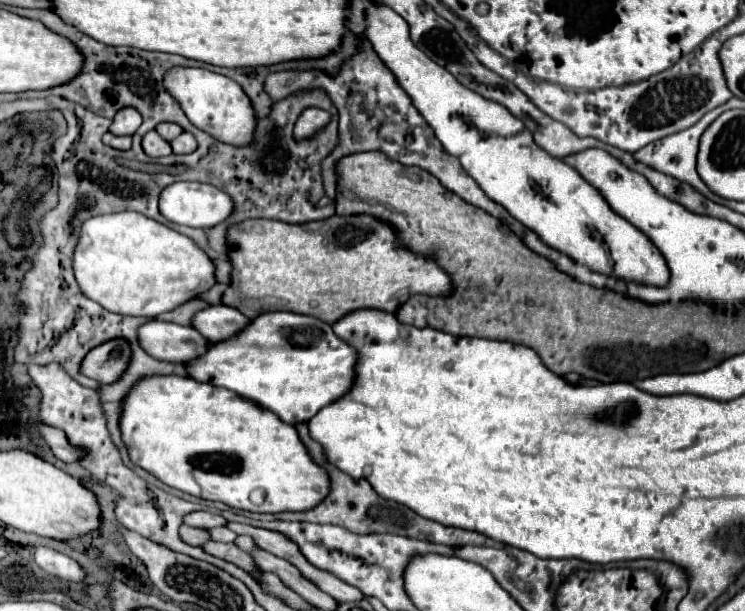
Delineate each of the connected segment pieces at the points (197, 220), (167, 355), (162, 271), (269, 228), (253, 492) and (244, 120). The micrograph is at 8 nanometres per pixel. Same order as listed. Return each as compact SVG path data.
M178 181L166 187L160 193L160 213L170 221L178 225L188 225L188 227L214 227L222 223L230 213L232 213L232 199L224 195L220 189L204 183L190 183L190 181Z
M160 319L138 327L138 343L154 359L172 363L186 363L200 355L200 351L204 351L208 345L208 341L196 329Z
M134 211L90 217L78 235L72 269L88 299L112 313L150 319L214 285L214 265L194 241Z
M334 215L324 221L304 225L288 225L270 219L248 219L228 227L226 247L232 263L232 277L228 289L222 295L222 303L238 309L248 319L256 317L260 311L292 311L334 325L338 319L358 309L380 309L394 313L410 295L416 293L450 295L448 275L432 259L408 255L406 249L396 245L392 227L370 215Z
M150 375L138 379L122 401L120 433L134 465L152 473L164 485L198 499L220 501L234 509L280 513L314 507L328 493L326 471L312 463L292 425L282 423L272 411L228 389L200 383L192 377Z
M172 67L164 75L164 87L180 103L180 109L198 129L212 137L220 137L230 145L246 145L252 141L256 117L248 97L232 79L202 67Z

